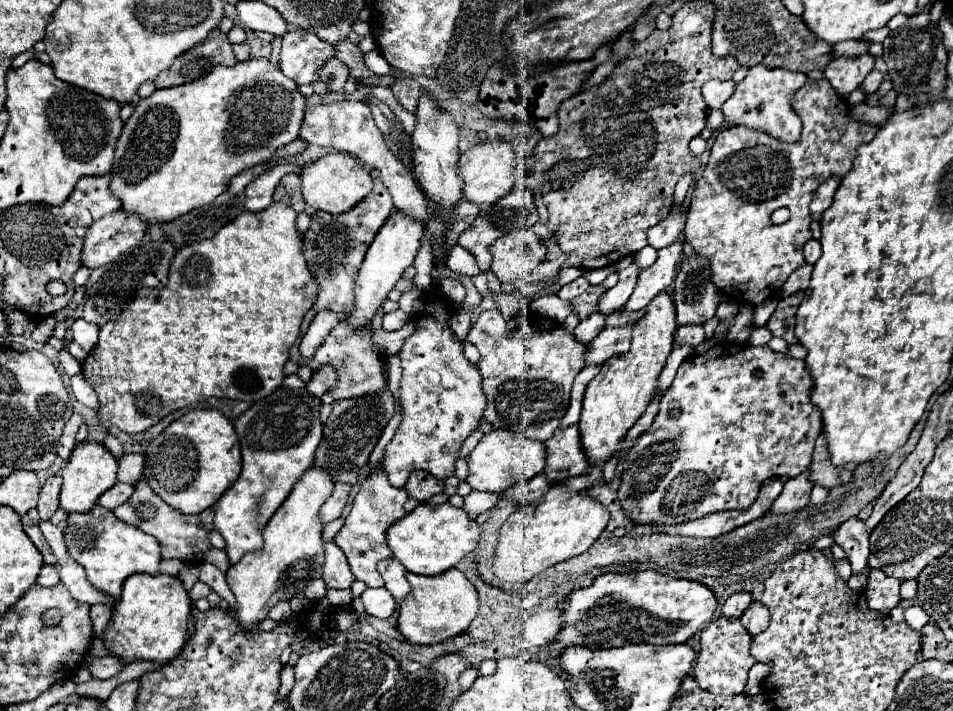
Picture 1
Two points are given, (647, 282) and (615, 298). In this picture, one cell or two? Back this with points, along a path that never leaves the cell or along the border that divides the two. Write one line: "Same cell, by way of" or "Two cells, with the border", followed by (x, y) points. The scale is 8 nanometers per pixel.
Two cells, with the border (621, 311), (626, 306), (630, 295), (634, 292), (638, 277), (643, 268)

